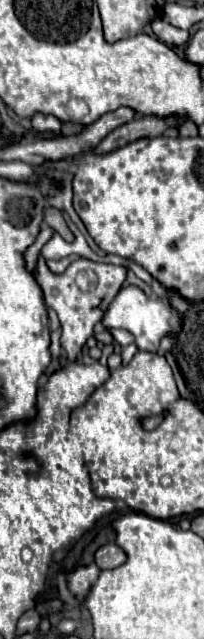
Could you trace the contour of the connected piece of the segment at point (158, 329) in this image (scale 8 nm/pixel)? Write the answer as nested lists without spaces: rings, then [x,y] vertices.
[[[125,286],[121,288],[121,292],[115,296],[115,300],[111,302],[111,306],[107,308],[105,316],[103,316],[103,324],[113,330],[113,328],[123,328],[123,330],[129,330],[133,336],[135,336],[135,344],[139,350],[145,350],[145,352],[157,352],[159,348],[159,342],[161,338],[165,336],[175,336],[175,328],[173,328],[173,318],[175,318],[175,312],[173,308],[169,306],[167,300],[163,298],[149,298],[141,288],[137,286]]]

